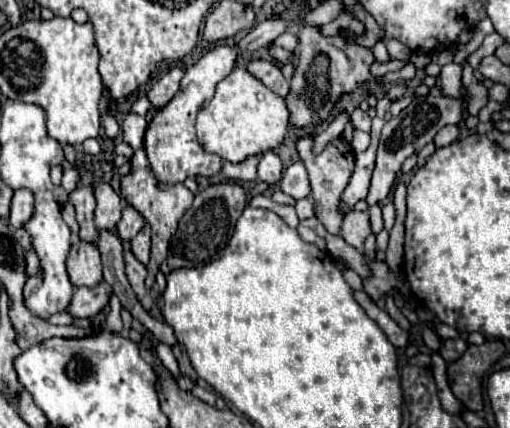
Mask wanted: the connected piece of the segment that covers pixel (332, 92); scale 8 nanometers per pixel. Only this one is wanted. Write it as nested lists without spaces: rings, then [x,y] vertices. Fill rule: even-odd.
[[[300,25],[298,39],[298,65],[290,81],[290,95],[286,97],[286,103],[290,109],[290,123],[296,127],[306,127],[322,123],[342,93],[348,93],[370,79],[368,69],[372,65],[372,51],[362,47],[356,37],[344,37],[342,33],[328,37],[318,25]],[[322,57],[326,59],[324,69],[318,67],[318,59]]]

